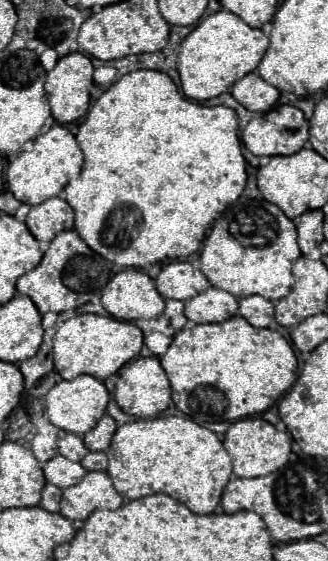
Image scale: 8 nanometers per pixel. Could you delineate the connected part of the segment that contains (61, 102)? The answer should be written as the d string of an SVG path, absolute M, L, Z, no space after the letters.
M81 52L59 58L57 66L47 74L47 88L53 118L63 124L79 120L89 108L93 88L91 60Z

